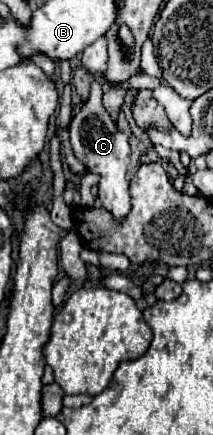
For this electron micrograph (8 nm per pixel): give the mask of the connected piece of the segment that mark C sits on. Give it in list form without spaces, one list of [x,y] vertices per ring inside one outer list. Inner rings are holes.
[[[94,80],[90,96],[86,104],[80,106],[80,110],[70,120],[70,144],[74,156],[84,162],[86,172],[98,174],[98,198],[102,200],[102,206],[114,214],[114,218],[122,220],[126,212],[130,212],[130,192],[128,192],[128,180],[126,180],[126,168],[130,162],[130,146],[128,136],[116,126],[112,116],[106,112],[102,104],[102,82]]]

